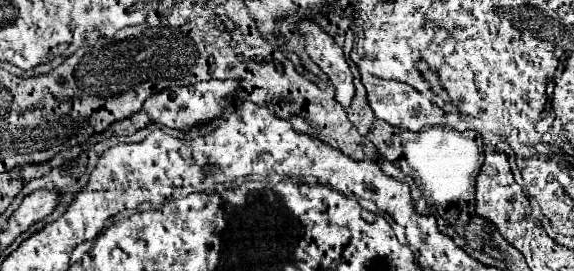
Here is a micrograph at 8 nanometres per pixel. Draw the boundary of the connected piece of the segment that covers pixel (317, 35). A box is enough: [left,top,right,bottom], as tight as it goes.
[297,19,355,107]

